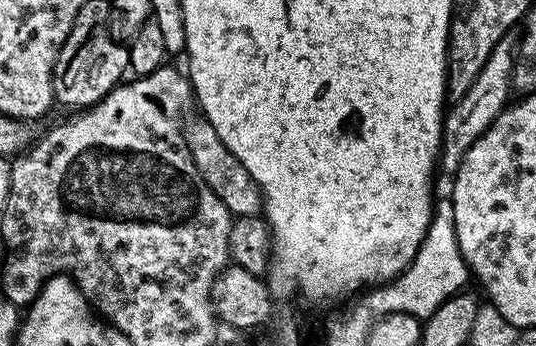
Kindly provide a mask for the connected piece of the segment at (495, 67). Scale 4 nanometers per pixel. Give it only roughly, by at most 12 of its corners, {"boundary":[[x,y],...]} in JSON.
{"boundary":[[504,34],[444,115],[440,173],[509,105],[519,38]]}

